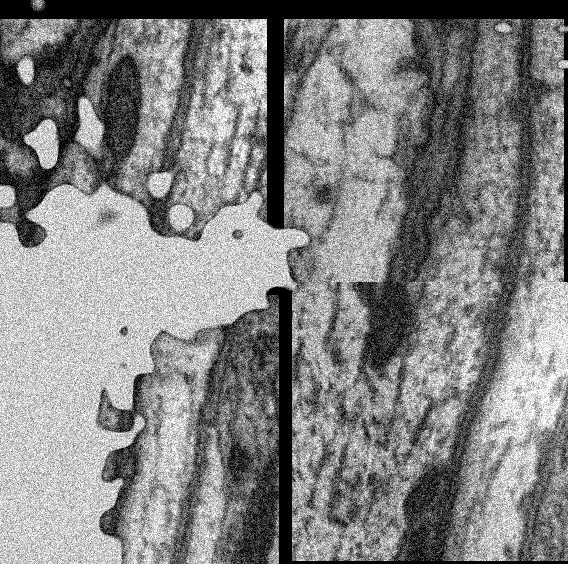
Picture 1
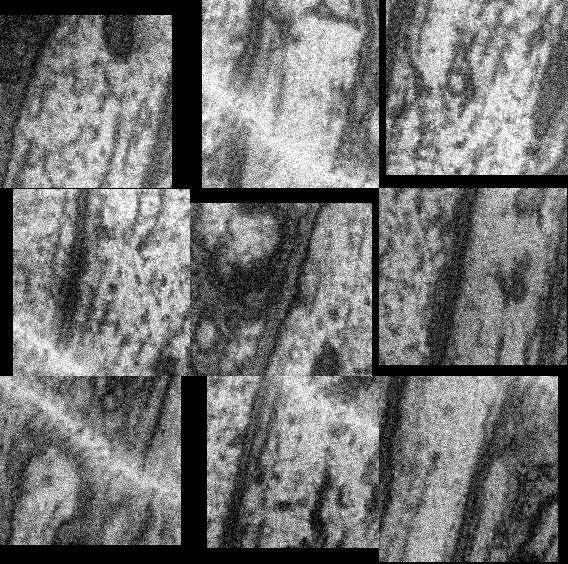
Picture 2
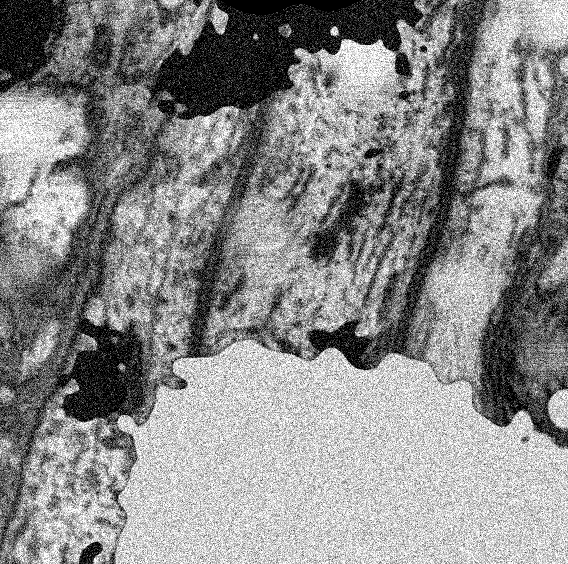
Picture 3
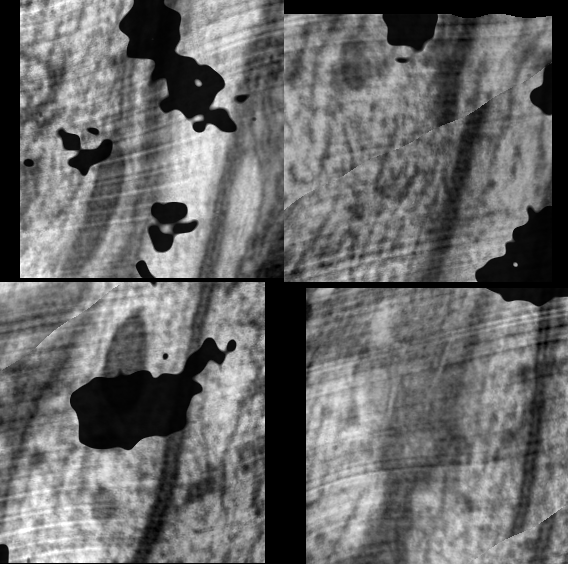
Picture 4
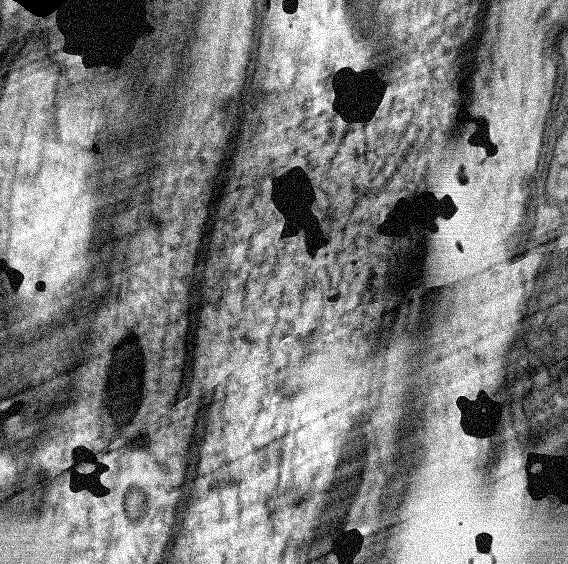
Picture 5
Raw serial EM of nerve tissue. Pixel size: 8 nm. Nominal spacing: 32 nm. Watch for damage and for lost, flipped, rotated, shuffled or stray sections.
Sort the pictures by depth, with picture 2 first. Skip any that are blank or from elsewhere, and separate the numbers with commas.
2, 3, 4, 5, 1

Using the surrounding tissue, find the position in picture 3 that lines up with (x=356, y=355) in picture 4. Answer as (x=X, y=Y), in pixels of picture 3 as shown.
(x=77, y=78)

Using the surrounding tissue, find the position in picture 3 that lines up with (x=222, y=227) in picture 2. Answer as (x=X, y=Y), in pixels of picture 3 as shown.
(x=23, y=194)

